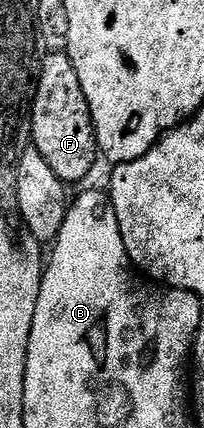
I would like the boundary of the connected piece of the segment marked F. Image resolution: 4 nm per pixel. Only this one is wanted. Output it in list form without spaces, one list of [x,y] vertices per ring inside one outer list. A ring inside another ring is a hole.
[[[59,54],[46,62],[50,65],[50,76],[41,81],[41,95],[35,95],[33,100],[32,111],[28,116],[28,132],[30,128],[31,134],[38,136],[33,138],[32,144],[39,148],[48,166],[61,181],[73,186],[93,170],[94,159],[99,159],[98,139],[94,137],[89,104],[69,59]]]

